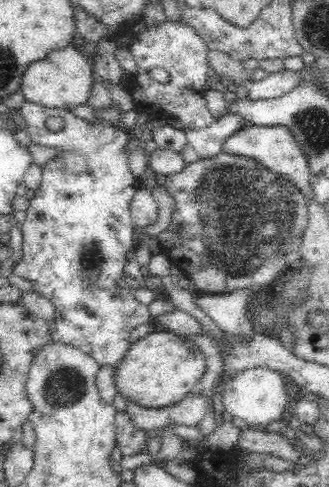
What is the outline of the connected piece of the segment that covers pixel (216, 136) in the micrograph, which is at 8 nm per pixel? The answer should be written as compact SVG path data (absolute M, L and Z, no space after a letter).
M225 114L207 128L185 128L183 131L189 146L194 148L201 159L206 159L217 156L222 151L225 140L245 124L246 120L239 115Z

